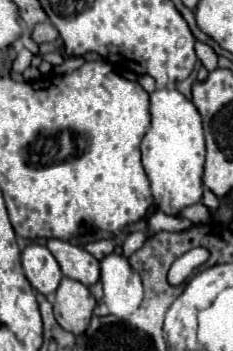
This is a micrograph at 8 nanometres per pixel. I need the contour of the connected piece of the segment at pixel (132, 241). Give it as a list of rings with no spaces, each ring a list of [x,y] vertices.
[[[132,232],[132,234],[128,234],[126,240],[124,240],[124,244],[122,244],[124,256],[128,258],[132,252],[136,252],[144,244],[144,240],[146,240],[146,234],[144,232]]]

